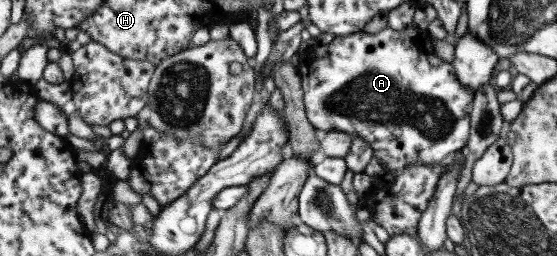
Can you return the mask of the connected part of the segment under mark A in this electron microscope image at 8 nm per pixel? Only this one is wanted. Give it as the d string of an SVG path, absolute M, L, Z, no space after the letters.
M413 25L397 30L387 27L378 33L367 33L365 30L361 30L346 36L335 36L335 39L327 45L317 43L315 46L311 46L309 50L305 50L294 61L301 77L305 113L307 113L309 123L318 131L349 133L354 138L361 138L363 141L367 141L373 150L373 155L385 165L387 170L392 172L403 171L405 167L417 165L417 163L433 165L433 163L445 161L454 152L461 150L467 145L467 140L469 140L470 136L470 113L474 94L471 91L467 91L461 85L461 81L457 79L457 73L455 73L454 67L435 54L433 41L434 39L430 37L430 34L426 30L422 30L418 26Z

